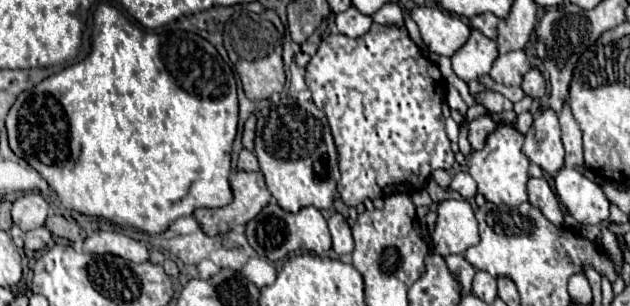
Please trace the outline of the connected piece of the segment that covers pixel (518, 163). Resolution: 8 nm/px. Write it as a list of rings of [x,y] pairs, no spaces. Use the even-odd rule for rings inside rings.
[[[498,124],[498,128],[488,134],[486,144],[482,150],[476,150],[470,154],[470,176],[478,184],[478,192],[484,194],[488,202],[494,204],[506,204],[506,206],[520,206],[526,202],[526,182],[528,182],[528,166],[530,160],[522,154],[522,142],[524,134],[520,134],[514,126]]]

